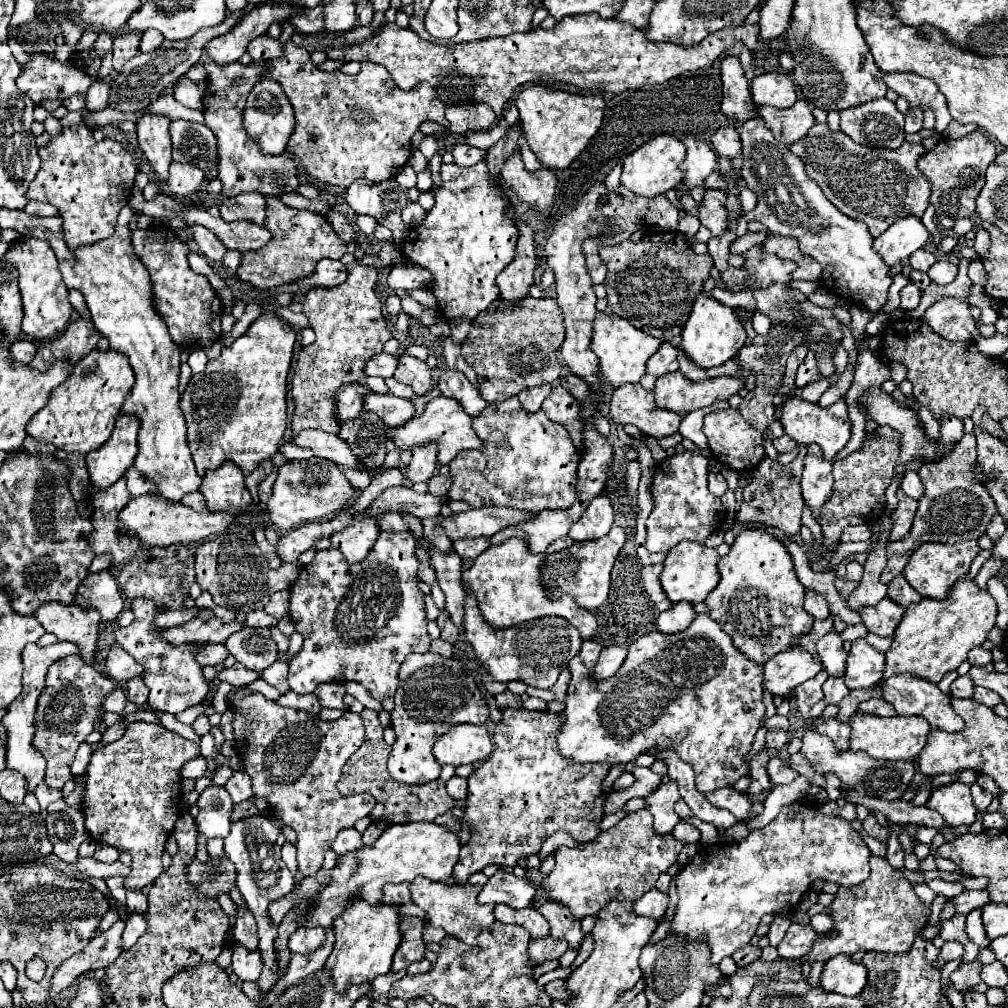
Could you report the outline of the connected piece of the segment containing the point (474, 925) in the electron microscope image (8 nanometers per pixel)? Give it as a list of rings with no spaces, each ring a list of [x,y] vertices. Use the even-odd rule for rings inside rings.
[[[417,878],[411,882],[411,896],[413,902],[425,910],[427,922],[433,926],[443,928],[447,934],[459,938],[465,944],[477,944],[477,936],[481,930],[489,928],[495,922],[493,904],[479,904],[477,894],[481,886],[473,884],[447,884],[447,882],[431,882],[425,878]]]

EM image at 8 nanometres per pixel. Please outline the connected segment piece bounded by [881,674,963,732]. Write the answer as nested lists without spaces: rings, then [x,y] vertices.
[[[901,674],[901,676],[891,676],[889,680],[883,680],[881,684],[883,688],[883,698],[895,708],[895,712],[899,716],[923,716],[933,728],[937,730],[945,730],[945,732],[959,732],[963,728],[963,720],[955,714],[953,706],[951,706],[951,698],[947,694],[943,694],[933,682],[929,680],[921,680],[909,674]]]

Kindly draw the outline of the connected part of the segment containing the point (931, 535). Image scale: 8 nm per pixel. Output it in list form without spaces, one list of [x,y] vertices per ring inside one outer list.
[[[965,434],[949,454],[949,460],[939,460],[937,464],[923,464],[919,468],[917,474],[923,482],[923,496],[919,498],[919,508],[915,512],[915,520],[913,520],[913,528],[909,530],[909,536],[887,544],[887,566],[881,574],[883,584],[889,584],[895,576],[903,574],[909,556],[923,542],[955,544],[963,540],[979,540],[985,534],[987,524],[997,514],[997,506],[989,496],[989,492],[985,490],[985,486],[977,482],[973,476],[973,468],[977,462],[975,442],[977,442],[975,434]]]

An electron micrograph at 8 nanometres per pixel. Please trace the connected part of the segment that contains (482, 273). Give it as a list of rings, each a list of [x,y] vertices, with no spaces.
[[[477,162],[475,166],[461,168],[457,164],[441,164],[441,186],[431,188],[435,204],[427,212],[425,220],[409,230],[409,236],[403,242],[403,258],[431,272],[429,290],[437,298],[437,306],[445,320],[475,320],[479,312],[483,312],[495,298],[499,298],[499,288],[495,284],[495,276],[513,260],[517,228],[511,220],[507,220],[505,210],[511,206],[505,194],[497,194],[497,188],[489,184],[487,166]]]

